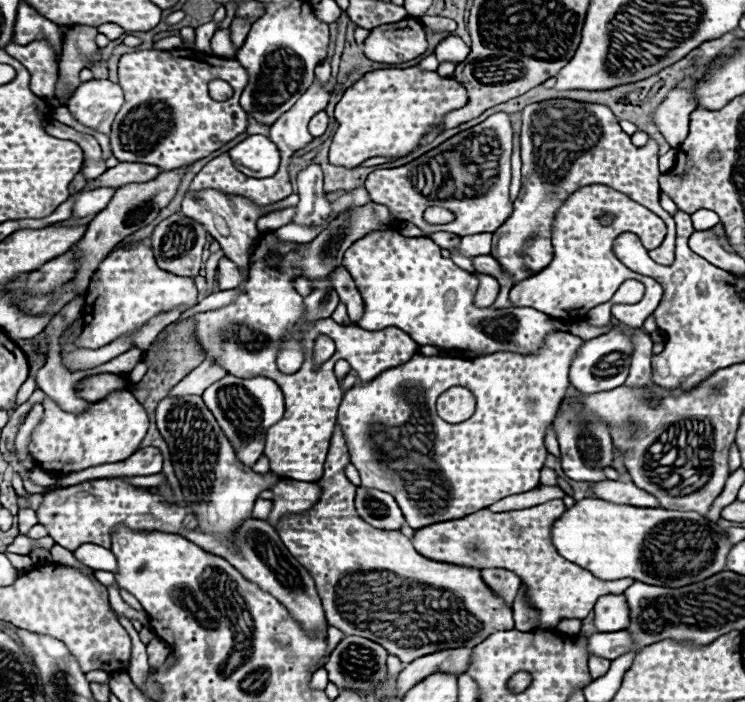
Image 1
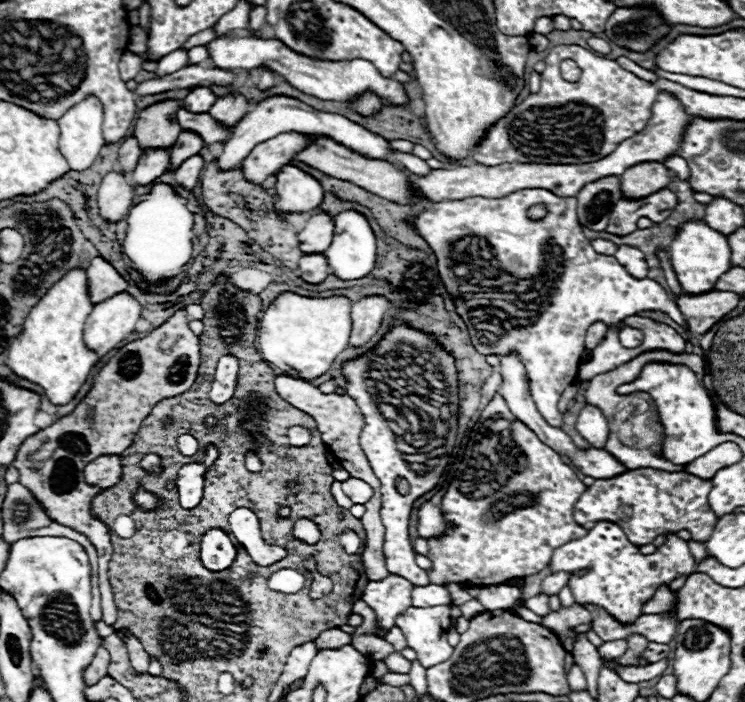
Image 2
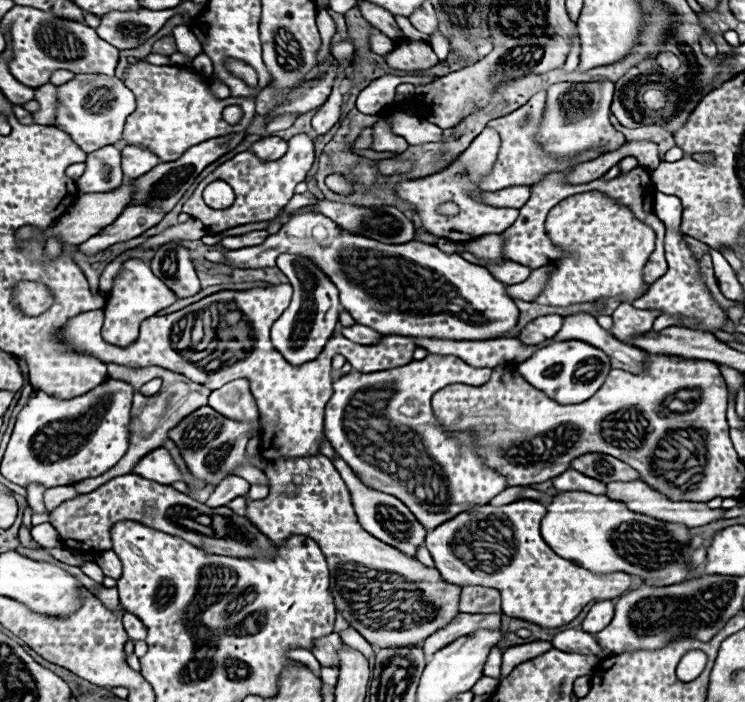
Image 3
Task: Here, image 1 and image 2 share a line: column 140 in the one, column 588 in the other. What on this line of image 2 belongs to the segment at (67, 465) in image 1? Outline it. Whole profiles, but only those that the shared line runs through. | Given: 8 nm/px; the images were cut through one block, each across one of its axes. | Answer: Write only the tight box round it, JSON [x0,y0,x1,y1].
[576,406,608,446]

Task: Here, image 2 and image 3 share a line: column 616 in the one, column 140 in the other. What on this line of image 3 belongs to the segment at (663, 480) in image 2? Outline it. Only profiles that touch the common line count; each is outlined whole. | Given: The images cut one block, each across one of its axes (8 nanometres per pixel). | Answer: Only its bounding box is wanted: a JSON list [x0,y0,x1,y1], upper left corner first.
[50,474,270,558]

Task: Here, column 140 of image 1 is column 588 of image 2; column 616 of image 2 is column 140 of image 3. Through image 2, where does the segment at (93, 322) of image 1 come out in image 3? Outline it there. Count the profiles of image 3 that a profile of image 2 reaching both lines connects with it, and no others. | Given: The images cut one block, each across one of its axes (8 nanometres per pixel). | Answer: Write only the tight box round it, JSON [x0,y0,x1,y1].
[102,260,176,346]

